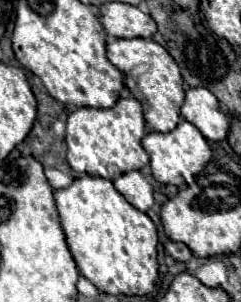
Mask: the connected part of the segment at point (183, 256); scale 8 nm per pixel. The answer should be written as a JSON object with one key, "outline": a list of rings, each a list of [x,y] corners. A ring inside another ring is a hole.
{"outline":[[[167,241],[167,243],[165,243],[165,253],[171,255],[175,261],[181,261],[181,263],[187,263],[187,261],[193,257],[193,253],[189,251],[187,245],[175,243],[175,241]]]}

